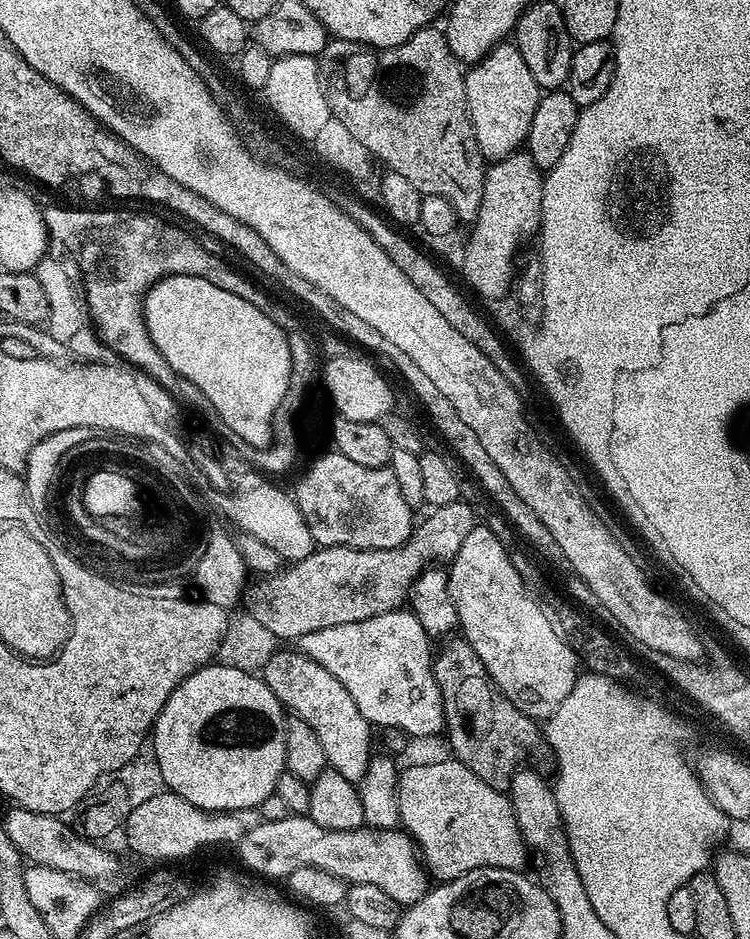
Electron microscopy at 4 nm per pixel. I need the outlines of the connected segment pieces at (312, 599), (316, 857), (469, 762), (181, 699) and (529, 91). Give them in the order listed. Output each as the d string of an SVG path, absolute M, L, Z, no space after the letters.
M461 498L446 506L438 506L429 511L424 521L417 523L412 529L412 537L397 548L388 550L366 550L365 548L333 548L317 547L306 558L281 567L273 576L265 576L247 585L242 597L242 608L249 616L266 626L277 641L299 641L302 634L310 634L310 630L326 630L326 626L346 626L346 622L362 622L366 618L374 618L378 614L397 611L400 604L409 599L412 587L417 578L429 566L441 562L451 562L462 550L462 542L466 542L466 534L478 527L476 512Z
M290 814L282 818L282 822L262 820L254 830L243 835L234 845L234 851L249 873L269 881L280 882L302 866L314 866L342 878L347 885L370 882L370 886L386 890L397 906L418 902L430 887L430 876L416 844L403 830L376 831L367 826L354 830L326 830L307 814Z
M451 640L435 653L432 666L444 703L444 732L452 747L451 755L478 774L482 782L492 788L507 789L512 775L539 750L540 744L542 748L541 725L539 728L533 717L522 714L514 702L500 693L488 677L486 666L482 666L482 658L478 658L467 640Z
M217 662L206 664L203 668L199 668L193 676L186 677L183 682L172 691L170 698L164 703L164 709L158 714L156 723L152 725L150 733L150 752L151 755L155 756L156 761L158 762L158 770L162 770L162 778L164 779L165 789L176 795L180 795L182 799L186 800L186 802L192 803L193 806L200 808L203 812L230 812L236 810L246 810L247 808L259 808L261 802L263 802L266 798L270 798L270 794L275 792L278 778L286 770L284 767L284 759L286 758L286 730L288 729L288 720L286 719L286 715L284 716L284 712L286 713L285 705L281 704L278 697L270 690L270 686L259 675L251 672L243 672L240 669L235 669L234 666L226 666Z
M515 43L495 44L465 71L464 85L474 138L485 161L501 160L511 152L521 151L530 134L530 122L534 122L534 110L538 110L542 89L534 82L534 74L530 74Z

